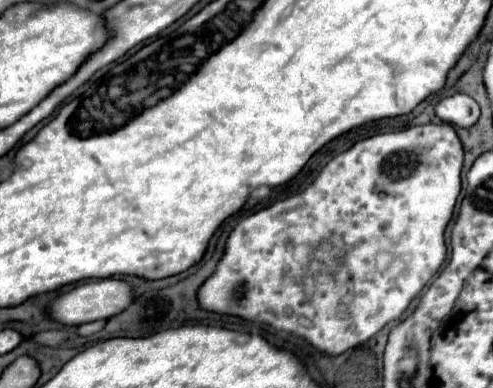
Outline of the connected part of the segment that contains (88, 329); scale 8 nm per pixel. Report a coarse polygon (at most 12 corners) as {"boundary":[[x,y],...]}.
{"boundary":[[96,320],[78,326],[78,336],[100,332],[106,320]]}

